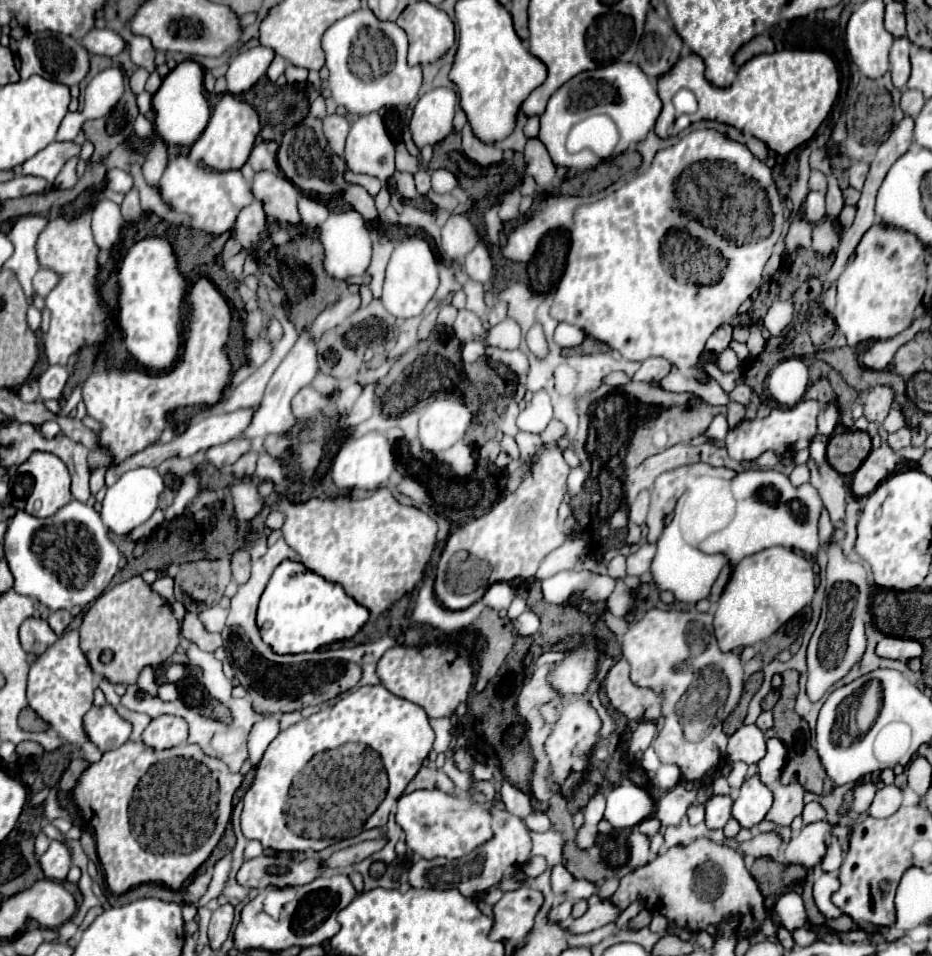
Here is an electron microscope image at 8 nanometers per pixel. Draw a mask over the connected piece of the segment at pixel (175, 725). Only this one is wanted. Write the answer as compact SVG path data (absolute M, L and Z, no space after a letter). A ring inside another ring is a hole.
M175 715L153 719L143 731L143 743L153 749L171 749L187 741L187 721Z

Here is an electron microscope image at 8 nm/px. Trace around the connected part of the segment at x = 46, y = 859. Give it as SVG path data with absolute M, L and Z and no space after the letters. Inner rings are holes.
M51 841L45 855L41 855L39 865L47 879L51 881L63 881L71 867L71 855L63 841Z

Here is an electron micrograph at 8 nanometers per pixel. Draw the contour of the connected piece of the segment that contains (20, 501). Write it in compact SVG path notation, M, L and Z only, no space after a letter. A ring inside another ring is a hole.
M37 451L25 463L21 463L17 467L11 497L13 497L13 503L17 505L17 509L23 509L35 517L51 517L57 509L61 509L63 505L67 505L71 501L69 485L71 485L71 479L69 479L69 471L67 471L65 463L51 453ZM17 489L29 489L29 493L21 493Z

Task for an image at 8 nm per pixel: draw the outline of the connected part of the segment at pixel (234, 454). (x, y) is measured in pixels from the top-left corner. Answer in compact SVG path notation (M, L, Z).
M235 439L235 441L229 441L225 445L211 447L205 453L207 453L207 459L215 467L223 467L223 465L233 465L241 455L245 455L251 449L253 449L253 445L249 439Z

